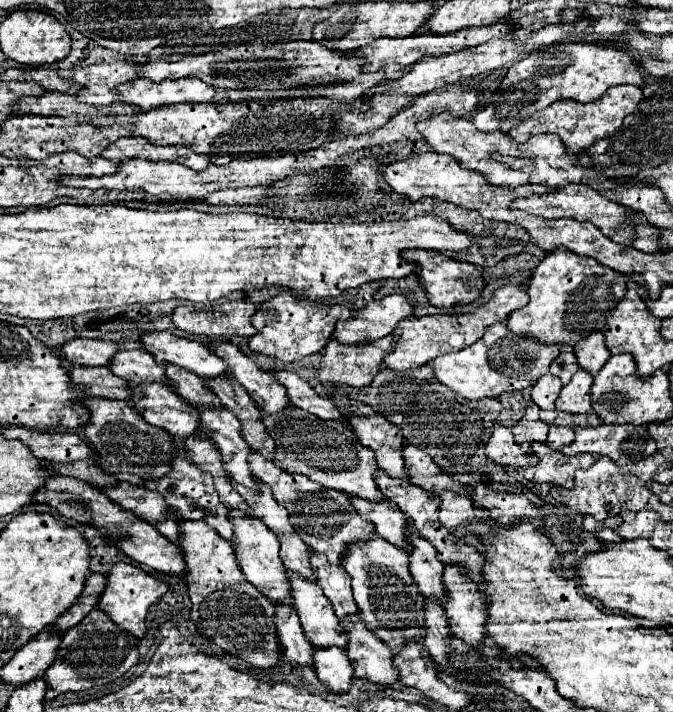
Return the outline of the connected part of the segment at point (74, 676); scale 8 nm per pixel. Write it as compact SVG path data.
M91 610L77 626L61 636L55 662L45 672L45 682L57 692L81 692L93 686L103 686L123 676L139 658L137 654L139 638L131 636L123 628L111 622L111 618L101 610Z

